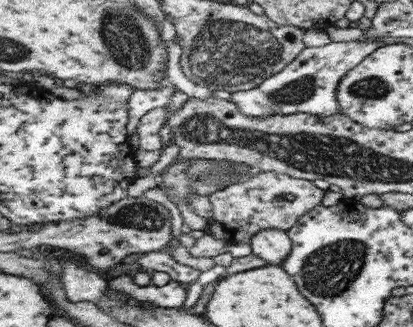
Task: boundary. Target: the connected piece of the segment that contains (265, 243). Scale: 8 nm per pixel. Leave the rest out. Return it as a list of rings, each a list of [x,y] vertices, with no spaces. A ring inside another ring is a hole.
[[[268,228],[260,230],[252,238],[253,253],[266,260],[269,265],[281,265],[290,255],[293,243],[286,230]]]

